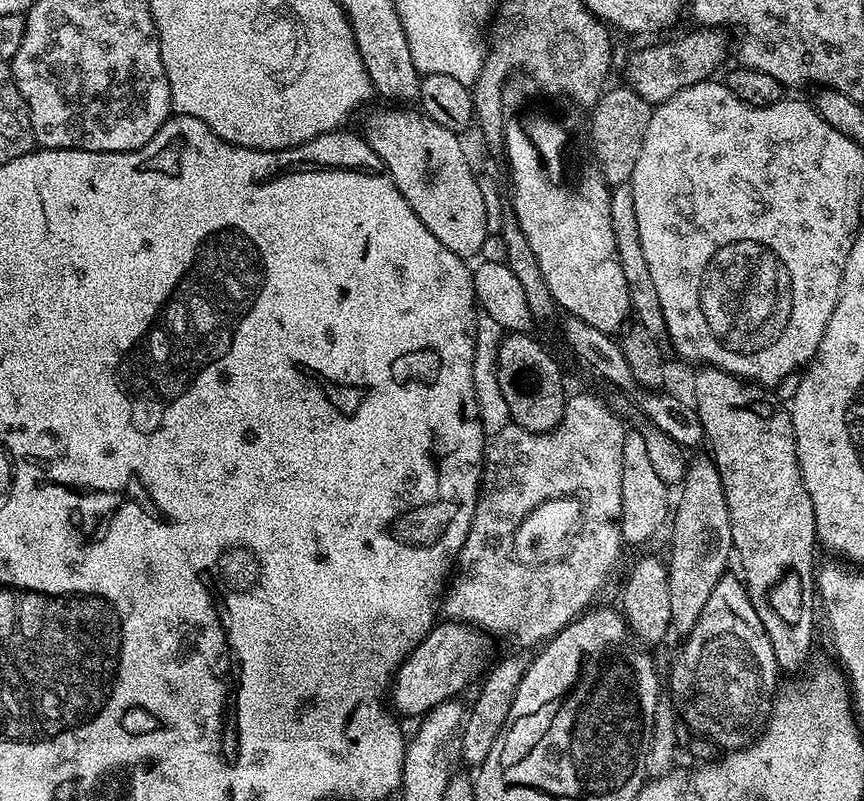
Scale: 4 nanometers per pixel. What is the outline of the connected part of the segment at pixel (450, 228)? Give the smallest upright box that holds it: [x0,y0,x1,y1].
[362,106,490,257]

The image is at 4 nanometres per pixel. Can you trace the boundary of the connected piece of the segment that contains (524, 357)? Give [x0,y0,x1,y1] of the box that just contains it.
[496,333,567,433]

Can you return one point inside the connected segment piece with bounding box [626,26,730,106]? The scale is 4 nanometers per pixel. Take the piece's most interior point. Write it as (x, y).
(656, 73)

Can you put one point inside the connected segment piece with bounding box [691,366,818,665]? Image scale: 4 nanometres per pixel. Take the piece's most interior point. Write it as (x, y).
(772, 520)

